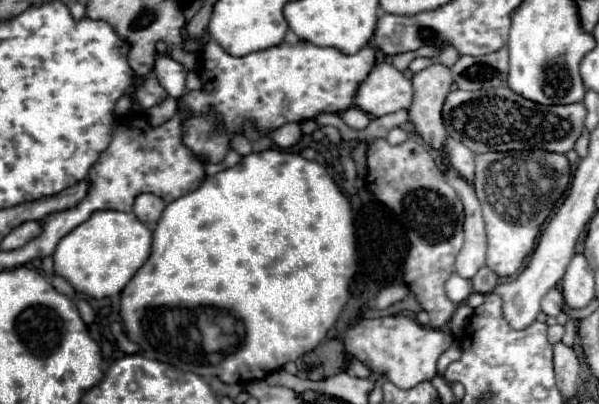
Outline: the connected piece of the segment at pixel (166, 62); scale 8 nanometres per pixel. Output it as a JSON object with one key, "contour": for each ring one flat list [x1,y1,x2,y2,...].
{"contour":[[158,55,154,63,154,73,158,75,162,87,168,91,170,97,178,99,186,91,186,69,182,63,174,61,170,55]]}

